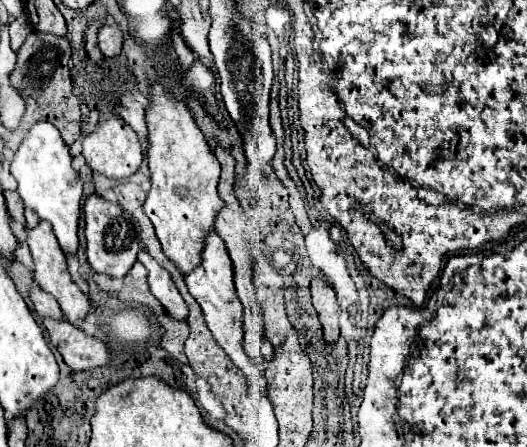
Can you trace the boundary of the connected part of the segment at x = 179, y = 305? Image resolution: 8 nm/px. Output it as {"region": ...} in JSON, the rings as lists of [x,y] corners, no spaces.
{"region":[[[144,246],[138,252],[138,262],[142,262],[148,270],[148,286],[150,292],[162,302],[162,306],[166,308],[166,312],[178,320],[188,316],[188,306],[184,304],[180,292],[176,290],[168,270],[164,270],[158,262],[152,262],[152,258],[148,258],[148,250],[144,250]]]}

